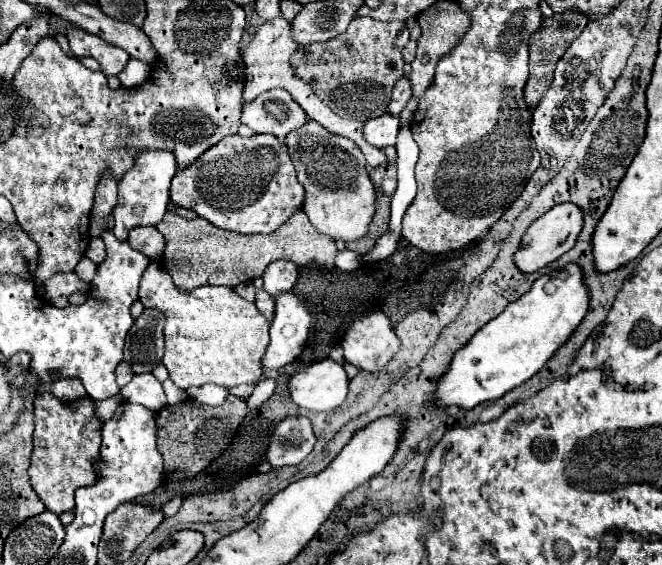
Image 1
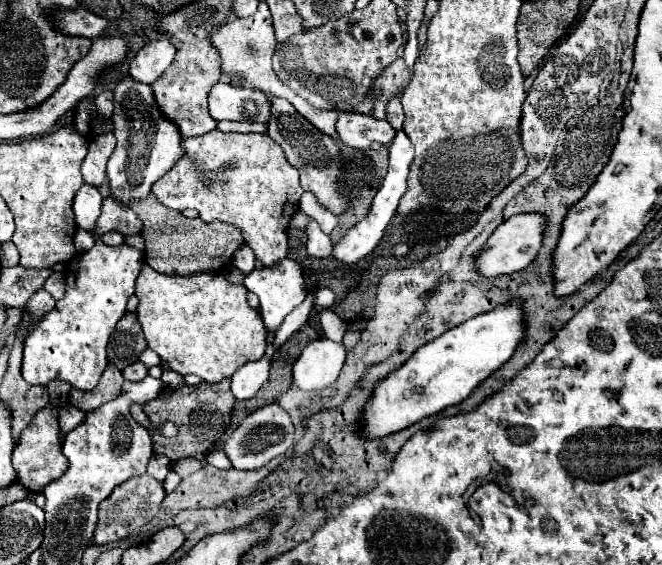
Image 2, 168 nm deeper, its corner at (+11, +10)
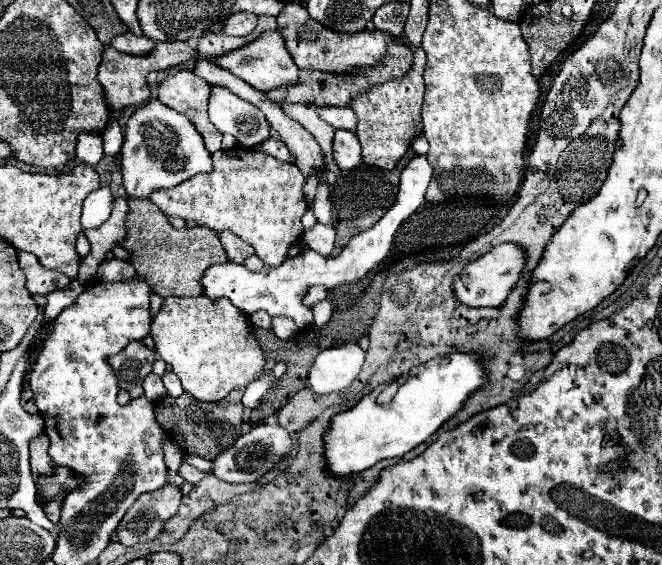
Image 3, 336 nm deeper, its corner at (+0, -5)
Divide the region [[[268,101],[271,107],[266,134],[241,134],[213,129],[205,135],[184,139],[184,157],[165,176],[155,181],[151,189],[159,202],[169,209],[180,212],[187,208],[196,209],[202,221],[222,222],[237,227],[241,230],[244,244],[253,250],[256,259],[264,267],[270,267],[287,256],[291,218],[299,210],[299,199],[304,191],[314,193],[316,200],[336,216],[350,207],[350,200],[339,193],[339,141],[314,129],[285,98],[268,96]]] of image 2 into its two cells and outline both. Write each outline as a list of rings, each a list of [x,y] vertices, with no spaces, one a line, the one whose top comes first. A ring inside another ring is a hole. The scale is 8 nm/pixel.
[[[268,96],[268,101],[271,107],[266,134],[281,146],[287,161],[300,173],[300,185],[304,191],[314,193],[316,200],[323,207],[340,216],[350,207],[350,200],[339,193],[338,174],[341,170],[339,141],[314,129],[313,125],[299,115],[285,98]]]
[[[213,129],[209,133],[184,139],[184,157],[161,179],[155,181],[151,192],[165,207],[174,211],[196,209],[202,221],[222,222],[241,230],[244,244],[253,250],[264,267],[281,261],[288,252],[288,232],[291,218],[299,210],[299,199],[304,193],[300,173],[287,161],[285,152],[268,134],[224,132]]]

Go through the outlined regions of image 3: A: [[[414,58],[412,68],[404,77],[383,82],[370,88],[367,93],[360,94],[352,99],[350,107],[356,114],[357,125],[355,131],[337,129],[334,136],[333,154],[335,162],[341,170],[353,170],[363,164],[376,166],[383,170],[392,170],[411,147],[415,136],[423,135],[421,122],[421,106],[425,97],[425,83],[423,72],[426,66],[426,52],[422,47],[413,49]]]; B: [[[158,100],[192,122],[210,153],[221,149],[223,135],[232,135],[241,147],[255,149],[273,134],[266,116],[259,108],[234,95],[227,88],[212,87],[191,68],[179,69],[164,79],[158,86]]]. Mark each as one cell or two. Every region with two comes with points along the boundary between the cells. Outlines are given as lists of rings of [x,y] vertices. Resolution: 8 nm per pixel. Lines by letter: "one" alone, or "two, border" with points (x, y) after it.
A: two, border (355, 131), (361, 147), (361, 158), (364, 163)
B: two, border (213, 87), (207, 102), (208, 118), (223, 134)

